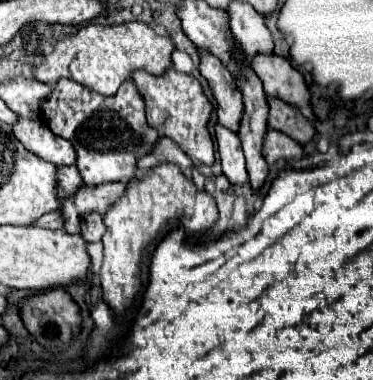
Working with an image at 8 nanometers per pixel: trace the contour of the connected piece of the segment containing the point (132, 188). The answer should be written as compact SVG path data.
M173 164L157 166L145 178L141 178L141 182L129 182L125 196L117 204L113 204L103 216L103 222L107 226L107 232L103 236L105 258L101 266L103 302L117 316L117 320L125 318L141 288L139 266L147 246L163 230L169 232L175 224L181 224L187 234L199 234L213 228L217 220L219 210L215 200L205 192L197 192L195 184L187 176L183 176Z

